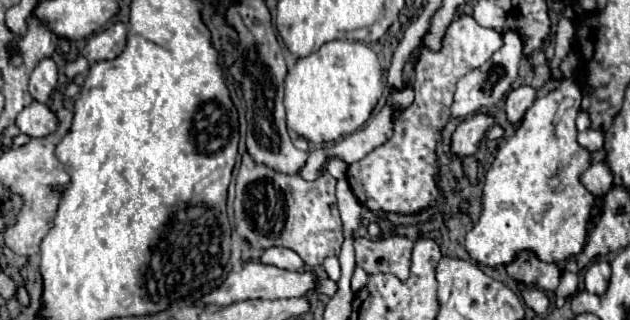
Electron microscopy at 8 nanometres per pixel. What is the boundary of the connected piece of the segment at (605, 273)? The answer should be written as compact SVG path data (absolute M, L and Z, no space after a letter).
M595 260L585 272L585 288L593 294L603 294L611 276L611 266L607 260Z

